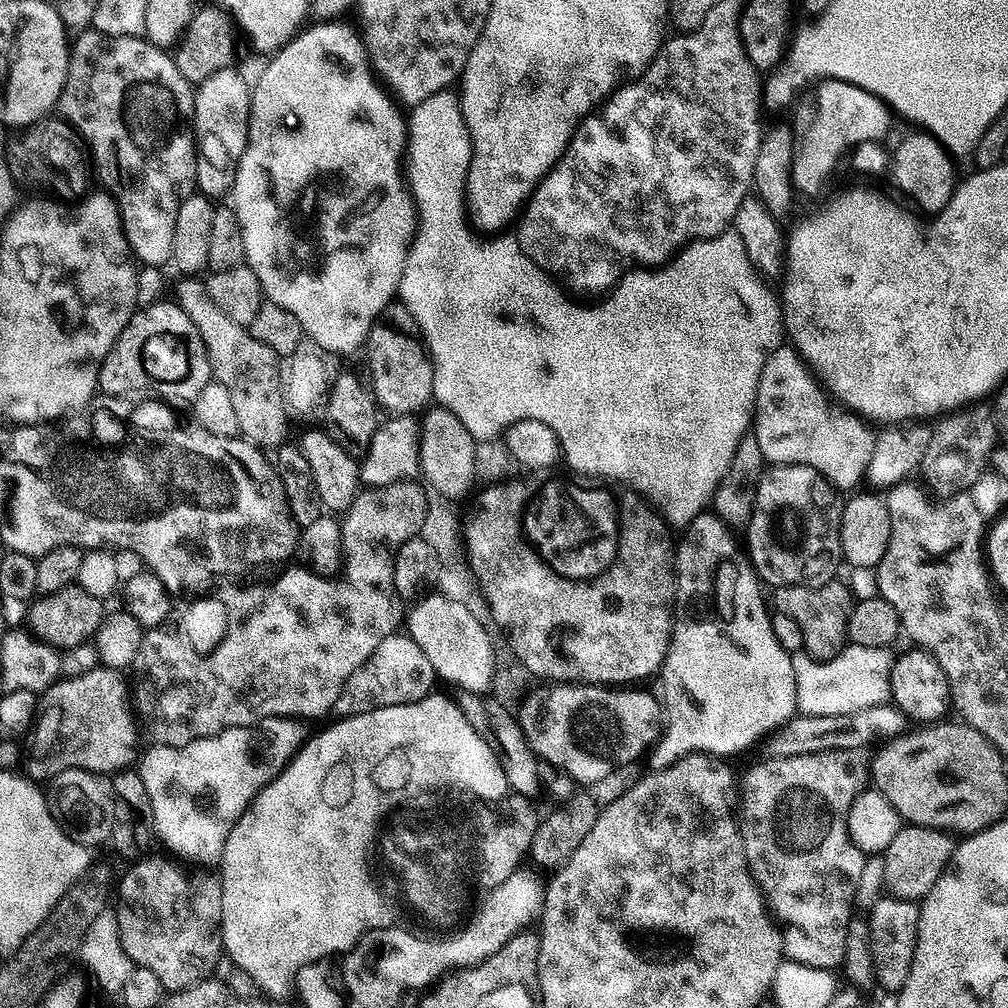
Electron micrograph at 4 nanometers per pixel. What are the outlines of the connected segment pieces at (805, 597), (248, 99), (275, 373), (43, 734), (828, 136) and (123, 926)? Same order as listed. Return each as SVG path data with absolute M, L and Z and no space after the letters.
M836 581L817 583L815 586L806 584L782 584L775 589L776 612L786 614L798 622L801 631L803 651L813 660L828 660L845 647L848 632L848 615L852 612L854 597L847 583Z
M225 66L198 84L192 98L192 131L199 159L212 172L235 173L246 150L252 109L252 88L240 72Z
M184 278L176 288L175 299L180 309L187 314L190 322L198 330L206 346L208 361L214 379L226 386L238 418L240 436L255 444L261 450L276 450L285 443L288 436L288 416L290 409L284 402L280 385L280 360L276 352L270 350L258 338L254 338L245 325L234 322L208 296L208 291L199 279Z
M97 666L88 672L83 672L78 676L71 676L59 679L51 687L45 689L43 694L39 697L37 708L36 708L37 719L36 723L33 724L33 733L35 735L40 734L40 740L36 741L30 752L32 756L28 760L28 772L27 775L34 780L38 778L45 778L50 780L53 776L56 776L65 768L78 768L86 769L88 772L98 772L101 774L112 774L117 771L121 771L126 767L129 767L137 759L138 751L136 752L136 728L138 732L138 724L132 709L132 694L130 691L129 683L125 678L125 675L115 668L105 668L103 666Z
M822 80L809 100L798 112L793 121L793 136L795 138L794 158L792 159L791 178L793 187L808 196L818 193L826 184L826 178L833 172L840 156L847 148L851 149L861 142L881 141L882 136L890 128L891 111L884 101L872 92L850 84L845 80Z
M145 855L135 861L129 867L132 869L121 880L119 877L118 892L120 888L121 900L120 905L115 905L114 911L124 953L131 958L135 967L151 970L162 981L165 993L171 994L181 992L213 975L212 967L215 966L216 959L222 956L222 890L215 875L207 876L204 873L207 871L193 870L167 855L152 855Z

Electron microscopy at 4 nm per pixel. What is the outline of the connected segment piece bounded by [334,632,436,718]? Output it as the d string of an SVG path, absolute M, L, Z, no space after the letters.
M395 632L378 644L370 658L350 674L346 686L342 686L342 694L334 707L337 717L343 718L354 714L366 714L370 710L386 705L400 705L420 700L429 693L432 680L436 675L432 671L429 659L413 639L407 634Z

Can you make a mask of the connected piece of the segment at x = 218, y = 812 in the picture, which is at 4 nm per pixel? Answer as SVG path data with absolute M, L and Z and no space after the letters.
M269 716L255 725L256 732L252 732L251 727L227 728L218 734L198 738L177 748L165 744L152 744L149 752L139 757L138 771L144 783L143 795L150 805L152 824L159 843L161 840L169 848L167 851L181 861L191 862L196 866L215 865L224 853L226 838L236 819L299 752L300 745L306 739L306 731L304 732L300 724L303 723L296 718Z

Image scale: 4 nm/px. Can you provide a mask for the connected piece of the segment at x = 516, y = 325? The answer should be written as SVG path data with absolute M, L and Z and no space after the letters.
M452 90L430 94L426 102L418 102L406 116L406 151L402 164L406 169L406 187L416 204L416 235L412 237L412 245L406 254L398 300L407 308L411 323L417 324L415 327L428 355L432 357L432 394L435 403L464 421L466 430L470 430L477 442L499 437L509 424L519 420L542 422L556 432L556 437L560 439L563 463L568 463L574 471L616 480L612 482L627 486L643 496L669 525L687 526L698 513L713 503L716 487L728 469L734 450L753 421L762 366L782 340L782 305L779 299L764 285L767 283L748 257L739 233L725 230L709 240L694 240L685 244L671 259L659 266L633 267L624 273L606 298L601 299L604 300L601 304L580 304L576 308L575 302L571 300L573 297L525 255L515 235L492 234L487 238L480 234L472 236L473 229L470 227L464 199L464 182L468 178L468 167L472 161L472 139L467 130L460 109L460 97Z

